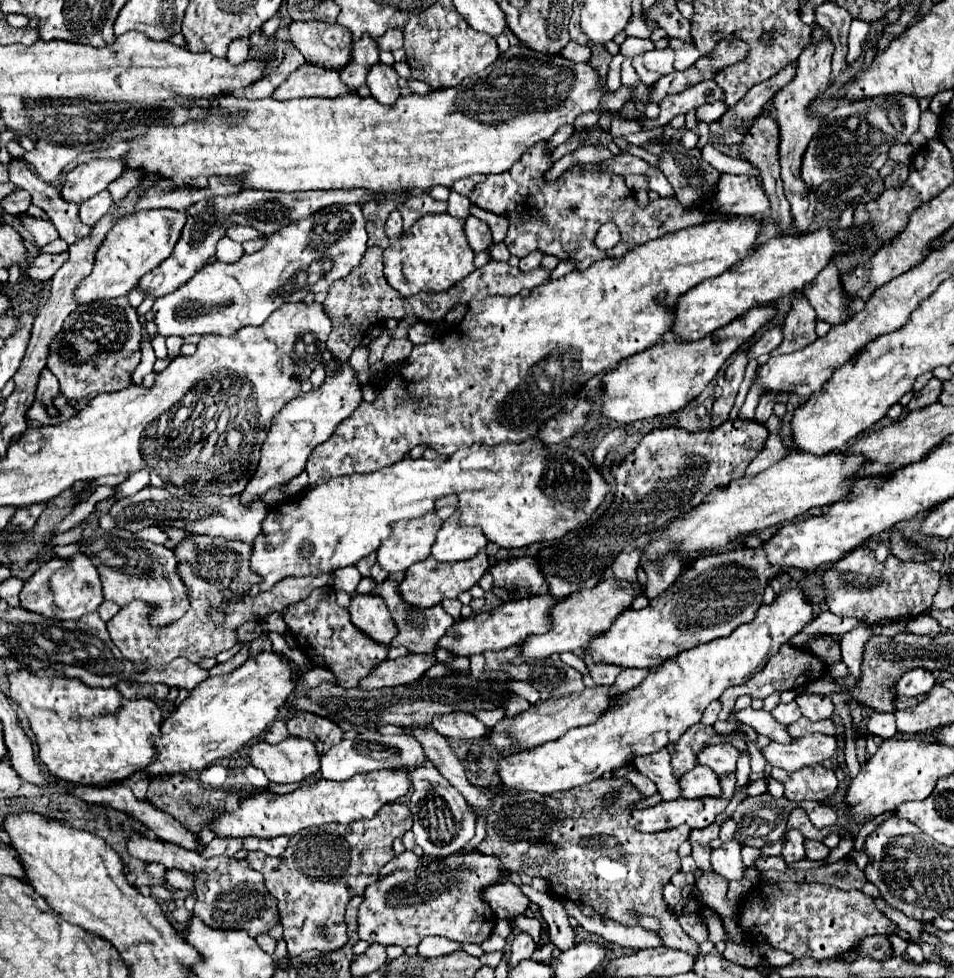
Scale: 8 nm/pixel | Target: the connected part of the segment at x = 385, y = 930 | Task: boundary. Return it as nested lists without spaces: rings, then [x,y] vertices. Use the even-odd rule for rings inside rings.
[[[458,851],[444,859],[434,859],[428,863],[428,867],[404,871],[398,869],[384,877],[382,881],[372,883],[366,893],[364,901],[358,911],[358,935],[360,939],[368,943],[380,943],[380,945],[400,945],[410,947],[418,945],[428,935],[446,937],[458,943],[482,943],[496,927],[496,917],[488,905],[488,901],[482,897],[482,889],[488,889],[490,885],[504,881],[506,869],[500,865],[500,859],[494,855],[484,855],[480,851]]]

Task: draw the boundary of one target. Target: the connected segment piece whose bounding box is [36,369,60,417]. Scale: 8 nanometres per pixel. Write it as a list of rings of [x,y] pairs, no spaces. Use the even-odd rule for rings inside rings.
[[[44,369],[42,375],[40,375],[40,381],[38,381],[36,399],[46,405],[48,415],[52,415],[52,417],[56,417],[56,411],[54,411],[54,407],[52,407],[52,401],[54,401],[54,397],[58,397],[58,393],[60,393],[58,379],[56,379],[48,369]]]

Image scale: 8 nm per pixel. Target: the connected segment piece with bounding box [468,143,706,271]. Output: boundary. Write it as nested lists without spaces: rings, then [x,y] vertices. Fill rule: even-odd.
[[[544,143],[528,149],[514,165],[502,175],[488,175],[484,183],[478,183],[468,199],[492,213],[508,213],[508,235],[504,243],[516,257],[540,249],[542,253],[556,255],[558,259],[570,259],[578,271],[584,271],[596,261],[606,257],[622,257],[626,251],[662,237],[672,231],[680,231],[704,221],[702,209],[684,209],[676,199],[650,201],[646,207],[638,207],[634,193],[628,191],[624,177],[598,171],[594,165],[586,169],[574,167],[566,171],[554,183],[542,183],[542,173],[552,165]],[[604,223],[616,223],[620,229],[620,243],[612,249],[598,249],[594,243],[596,231]]]

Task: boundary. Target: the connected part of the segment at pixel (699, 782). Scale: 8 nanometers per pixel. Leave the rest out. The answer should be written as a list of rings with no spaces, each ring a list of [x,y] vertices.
[[[696,765],[692,771],[688,771],[686,777],[680,779],[680,787],[682,787],[682,795],[688,799],[722,795],[720,777],[702,765]]]

